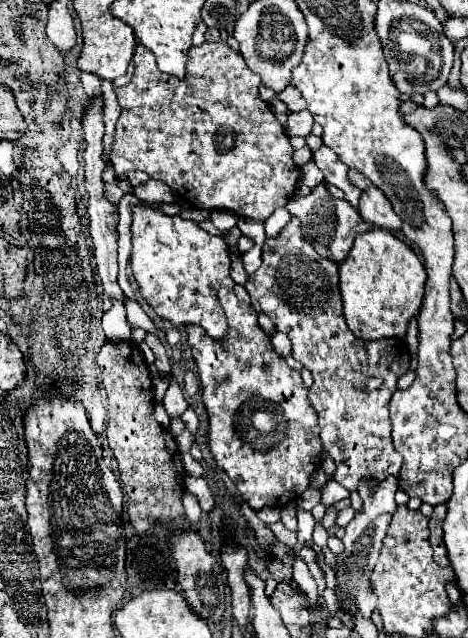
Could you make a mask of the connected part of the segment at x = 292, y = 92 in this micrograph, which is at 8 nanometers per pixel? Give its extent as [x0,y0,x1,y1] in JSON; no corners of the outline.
[277,84,307,112]

